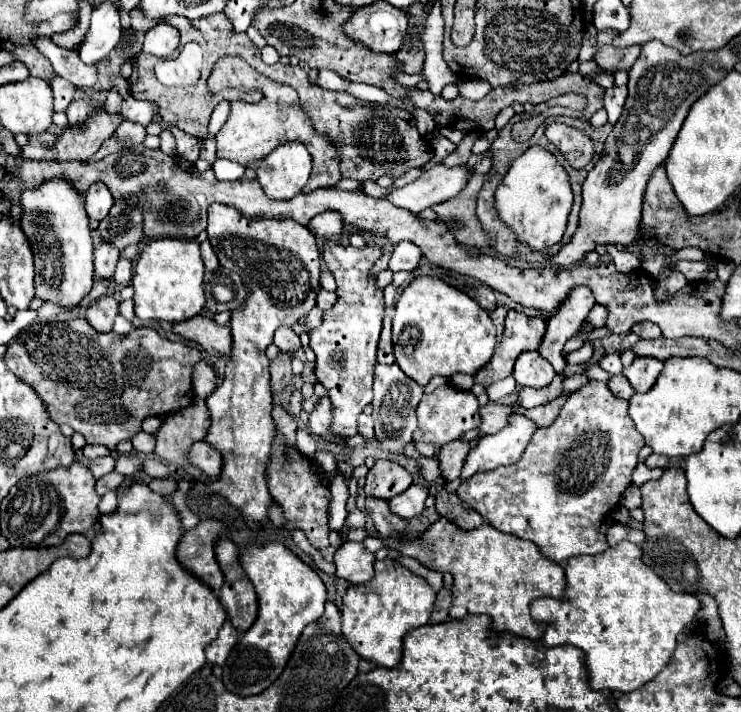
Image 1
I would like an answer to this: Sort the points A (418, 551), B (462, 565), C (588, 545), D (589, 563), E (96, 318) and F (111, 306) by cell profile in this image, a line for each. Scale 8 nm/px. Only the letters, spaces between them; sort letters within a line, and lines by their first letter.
A B
C
D
E F

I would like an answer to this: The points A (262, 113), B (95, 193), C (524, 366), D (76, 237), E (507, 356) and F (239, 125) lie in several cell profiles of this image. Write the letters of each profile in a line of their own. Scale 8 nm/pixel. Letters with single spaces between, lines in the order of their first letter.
A F
B
C
D
E

